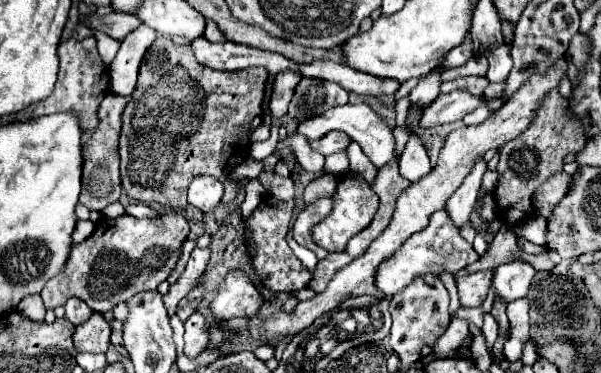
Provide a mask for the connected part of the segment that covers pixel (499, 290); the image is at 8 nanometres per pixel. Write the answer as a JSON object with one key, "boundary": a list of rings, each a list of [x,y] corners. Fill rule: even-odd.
{"boundary":[[[514,260],[514,262],[506,262],[506,264],[500,264],[496,268],[496,276],[494,276],[494,284],[482,304],[482,308],[486,312],[492,310],[492,300],[494,296],[502,296],[506,302],[512,302],[512,300],[518,300],[518,298],[524,298],[528,294],[528,288],[530,288],[530,280],[534,278],[536,270],[524,262],[524,260]]]}

